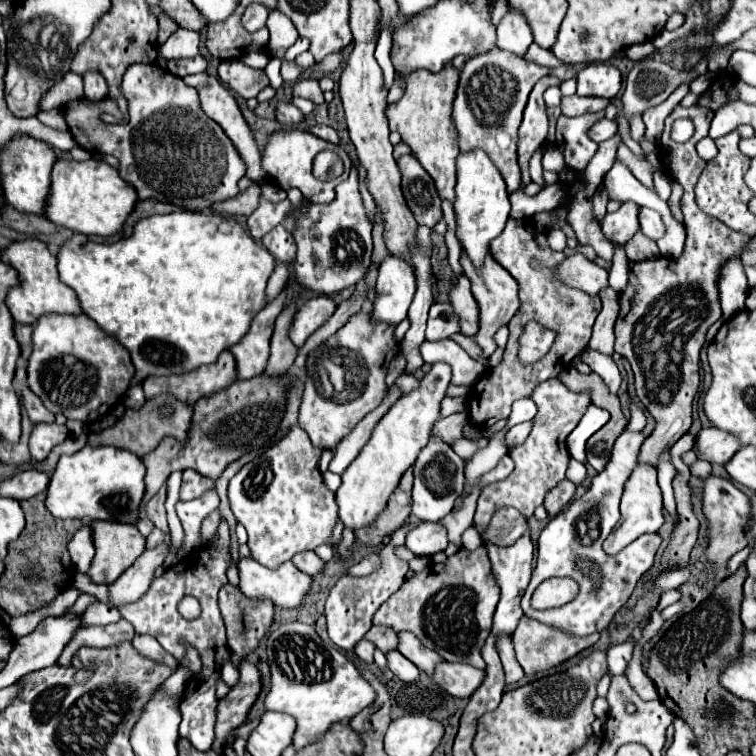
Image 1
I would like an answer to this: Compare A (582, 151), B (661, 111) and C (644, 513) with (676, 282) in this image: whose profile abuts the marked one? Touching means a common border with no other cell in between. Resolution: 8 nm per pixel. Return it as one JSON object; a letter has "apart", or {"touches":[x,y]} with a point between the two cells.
{"A":"apart","B":{"touches":[665,120]},"C":{"touches":[647,464]}}

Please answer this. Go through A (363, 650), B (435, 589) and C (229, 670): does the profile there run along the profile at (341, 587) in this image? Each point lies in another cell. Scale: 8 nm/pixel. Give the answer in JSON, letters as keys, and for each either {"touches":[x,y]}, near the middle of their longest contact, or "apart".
{"A":{"touches":[358,642]},"B":{"touches":[385,602]},"C":"apart"}

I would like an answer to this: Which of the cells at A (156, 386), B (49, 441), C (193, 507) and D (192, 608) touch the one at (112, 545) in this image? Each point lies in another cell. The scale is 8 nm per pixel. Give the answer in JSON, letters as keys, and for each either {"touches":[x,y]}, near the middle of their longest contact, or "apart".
{"A":"apart","B":"apart","C":"apart","D":"apart"}

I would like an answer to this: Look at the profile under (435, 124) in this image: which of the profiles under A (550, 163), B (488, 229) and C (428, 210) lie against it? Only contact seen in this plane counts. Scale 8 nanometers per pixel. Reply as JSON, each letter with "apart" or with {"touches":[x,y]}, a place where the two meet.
{"A":"apart","B":{"touches":[455,177]},"C":{"touches":[428,174]}}

